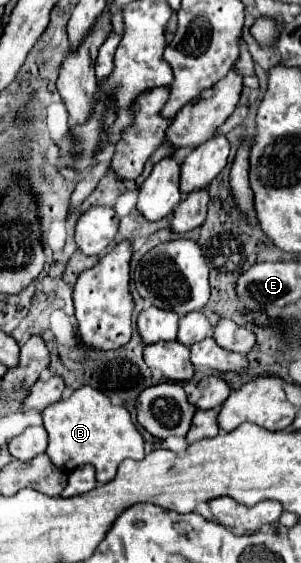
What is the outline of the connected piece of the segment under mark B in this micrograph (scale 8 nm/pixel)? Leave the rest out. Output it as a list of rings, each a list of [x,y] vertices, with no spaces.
[[[92,387],[76,389],[70,399],[58,401],[42,411],[44,427],[48,431],[50,443],[46,455],[50,461],[70,473],[80,465],[94,465],[96,467],[96,481],[108,483],[114,479],[118,465],[130,457],[134,461],[144,459],[144,439],[138,433],[136,425],[130,419],[130,413],[124,405],[114,405],[104,393]]]

